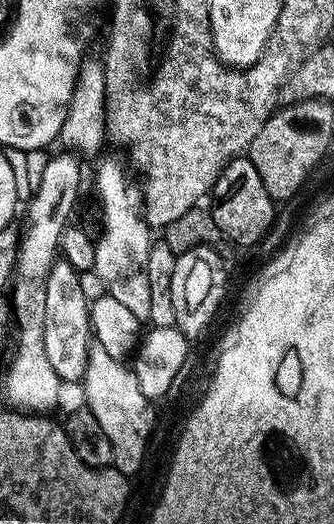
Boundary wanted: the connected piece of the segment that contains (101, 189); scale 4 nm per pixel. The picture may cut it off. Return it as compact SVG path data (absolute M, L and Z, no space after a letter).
M102 163L98 167L98 199L102 202L102 236L96 239L93 273L105 287L105 294L128 305L139 321L149 320L152 293L148 289L146 262L152 242L152 231L142 214L142 196L130 188L126 175L118 163Z

